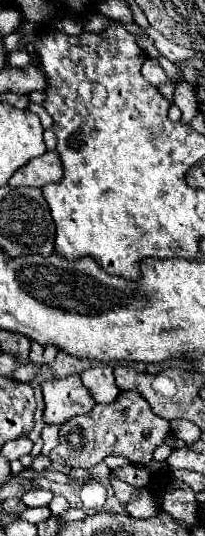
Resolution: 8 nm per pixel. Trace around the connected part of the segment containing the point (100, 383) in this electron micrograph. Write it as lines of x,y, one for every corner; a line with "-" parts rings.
109,365
87,369
85,373
81,373
81,381
91,391
97,403
111,403
119,395
115,387
115,379
113,379
113,367

